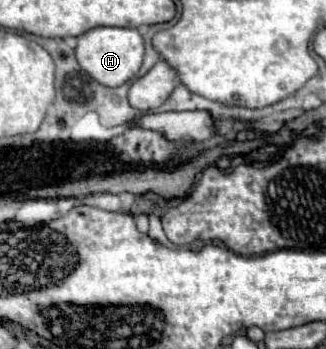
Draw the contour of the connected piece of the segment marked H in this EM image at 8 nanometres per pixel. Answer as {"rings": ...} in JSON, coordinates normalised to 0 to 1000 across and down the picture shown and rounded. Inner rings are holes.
{"rings":[[[304,74],[285,86],[267,86],[261,97],[236,103],[230,132],[230,166],[242,189],[304,241],[316,246],[371,246],[396,235],[433,195],[439,178],[439,109],[414,80],[328,80]]]}

